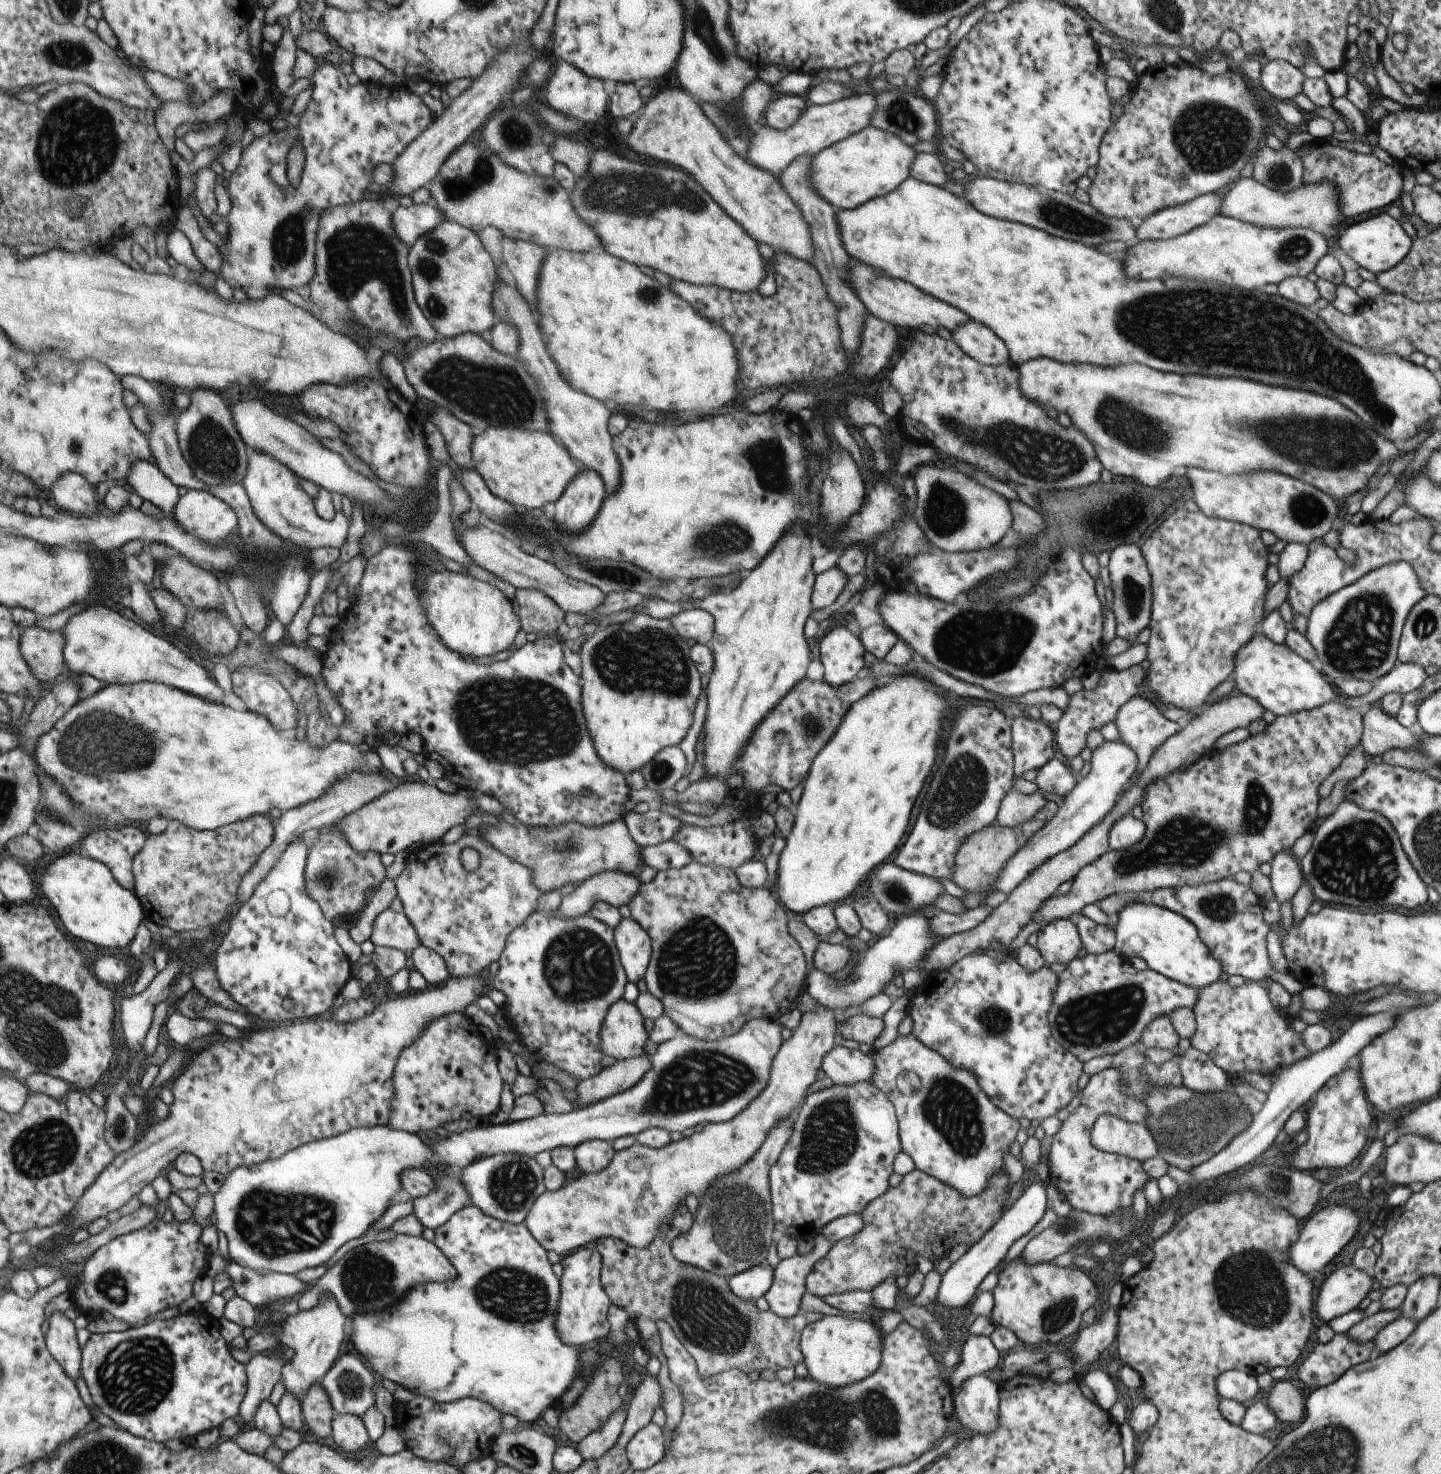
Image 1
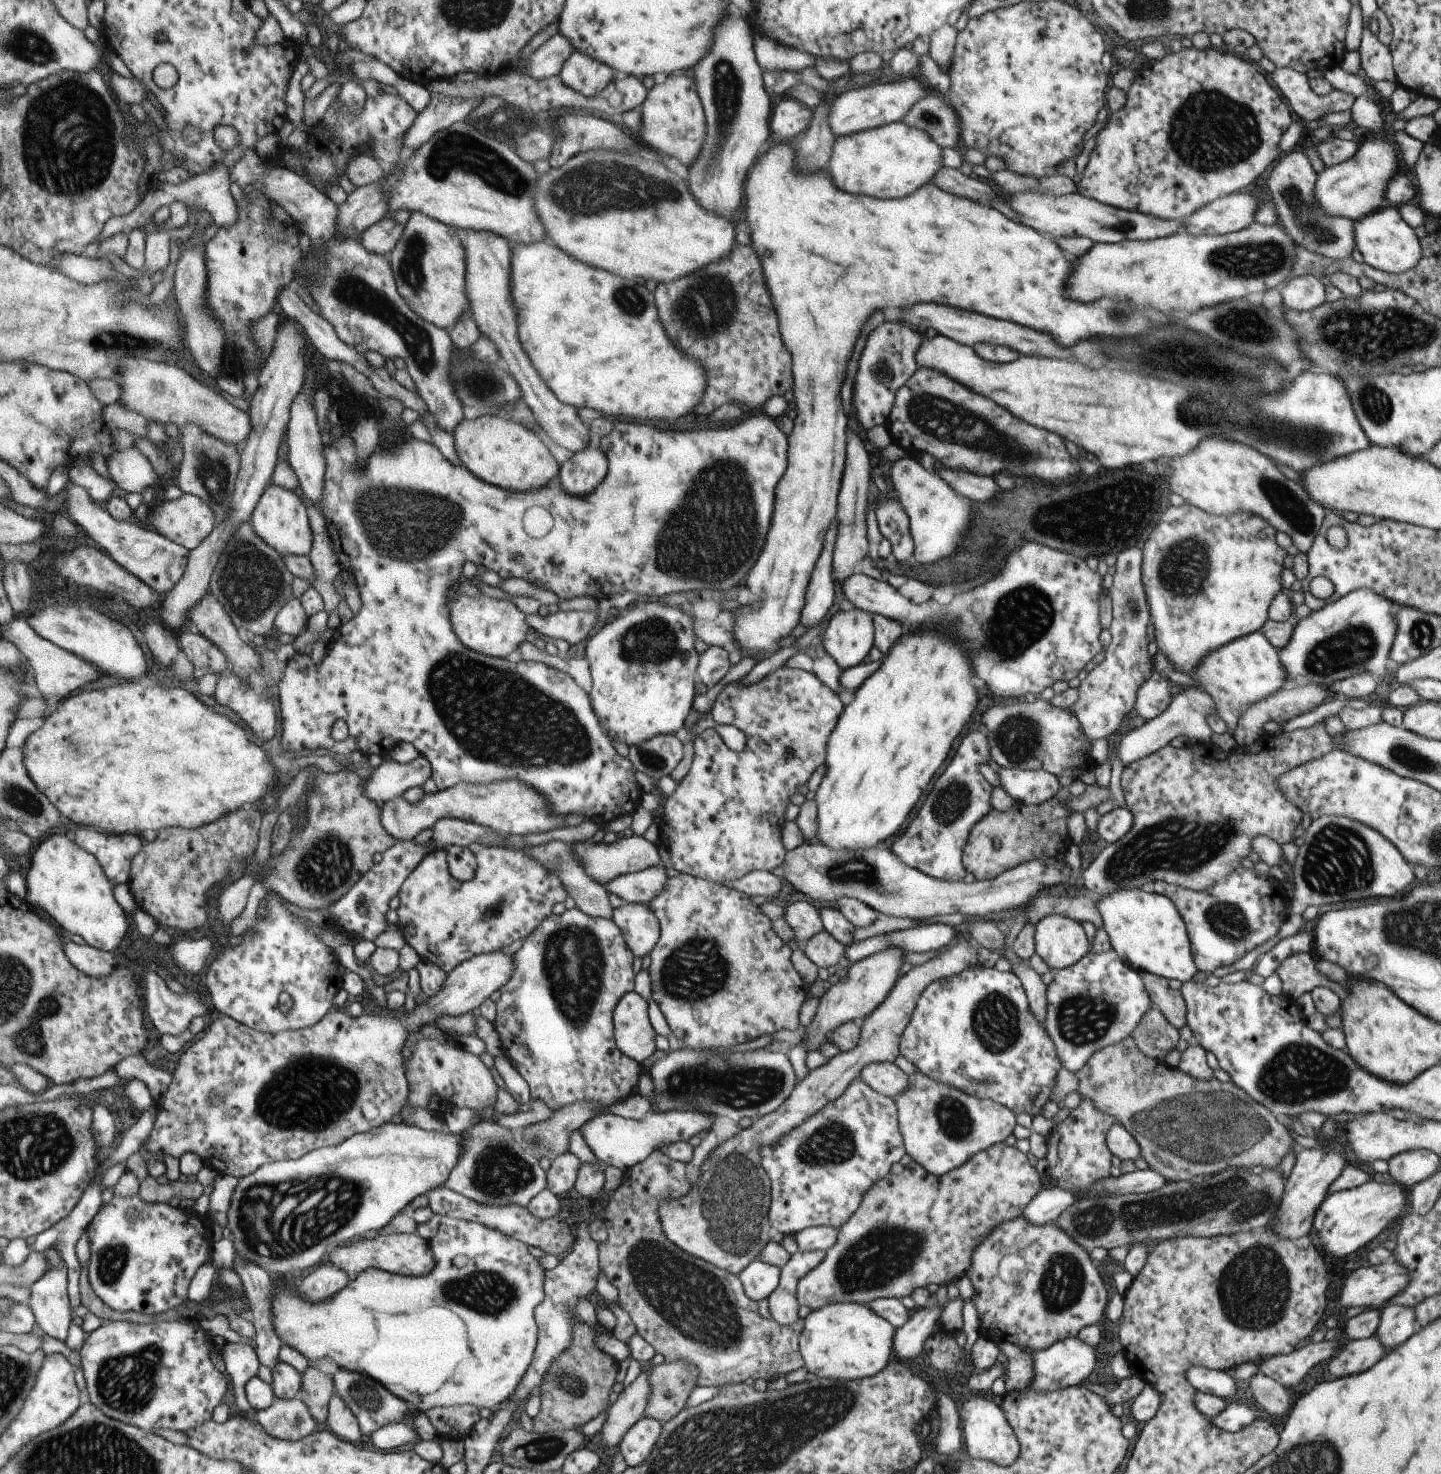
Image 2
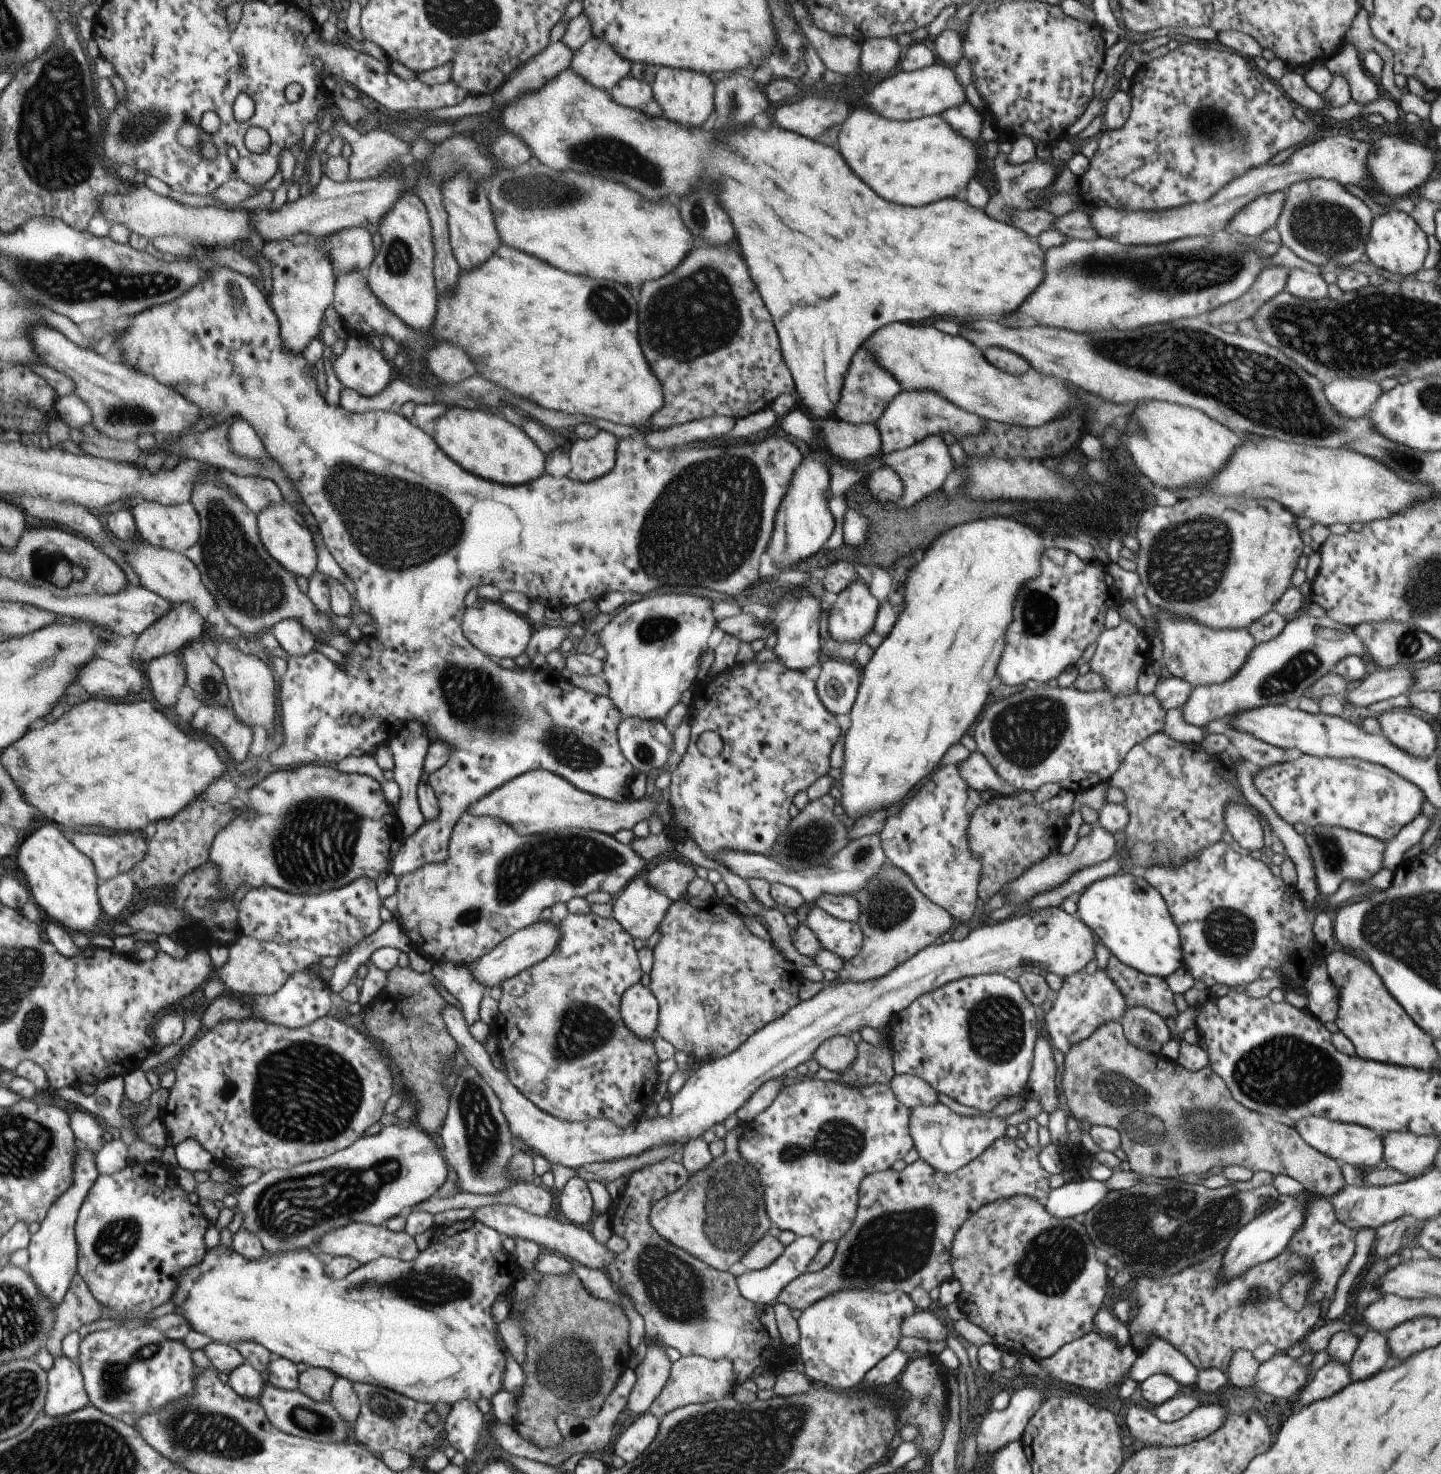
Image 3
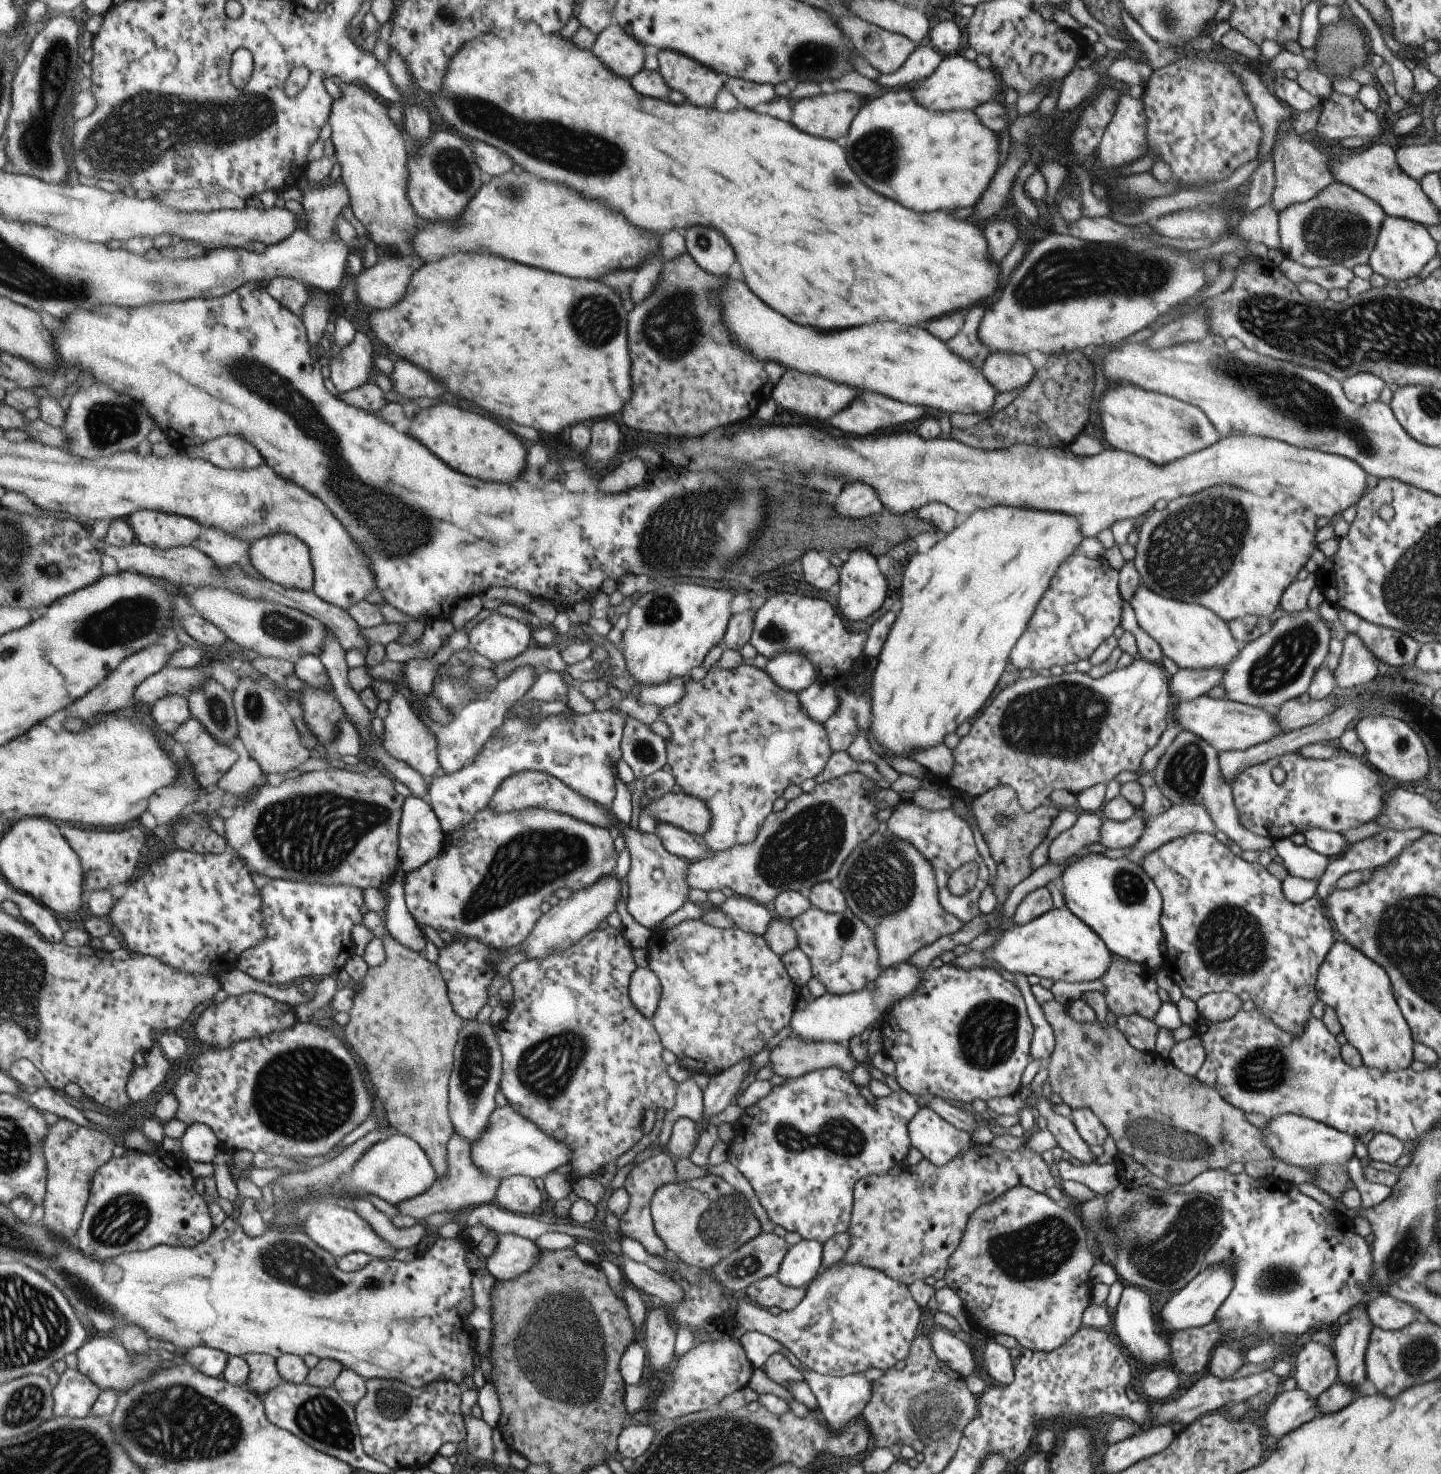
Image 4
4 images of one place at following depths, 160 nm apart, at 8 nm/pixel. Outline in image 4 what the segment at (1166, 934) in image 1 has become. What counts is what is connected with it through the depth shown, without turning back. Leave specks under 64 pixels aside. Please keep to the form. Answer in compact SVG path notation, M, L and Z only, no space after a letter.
M1088 852L1066 864L1055 882L1062 892L1064 907L1088 926L1103 941L1110 953L1144 966L1151 972L1157 966L1164 967L1166 946L1159 924L1162 900L1157 887L1141 868L1140 863L1123 857L1108 858L1101 853Z

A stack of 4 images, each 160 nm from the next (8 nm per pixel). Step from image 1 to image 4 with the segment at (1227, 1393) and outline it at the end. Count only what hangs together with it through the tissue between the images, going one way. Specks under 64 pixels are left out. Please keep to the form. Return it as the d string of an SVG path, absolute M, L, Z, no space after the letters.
M1121 1282L1121 1293L1113 1312L1113 1330L1119 1335L1122 1346L1125 1346L1133 1357L1137 1358L1143 1366L1152 1369L1159 1362L1167 1362L1170 1356L1170 1346L1165 1334L1158 1331L1155 1314L1151 1313L1151 1304L1147 1294L1131 1284Z

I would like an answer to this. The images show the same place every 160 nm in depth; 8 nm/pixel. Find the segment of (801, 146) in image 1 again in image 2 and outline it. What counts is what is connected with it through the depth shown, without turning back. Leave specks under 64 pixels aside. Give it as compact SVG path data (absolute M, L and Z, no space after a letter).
M913 77L891 83L866 85L846 91L831 103L828 125L837 138L841 135L901 121L919 99L927 97L928 94L931 95L921 85L921 81Z

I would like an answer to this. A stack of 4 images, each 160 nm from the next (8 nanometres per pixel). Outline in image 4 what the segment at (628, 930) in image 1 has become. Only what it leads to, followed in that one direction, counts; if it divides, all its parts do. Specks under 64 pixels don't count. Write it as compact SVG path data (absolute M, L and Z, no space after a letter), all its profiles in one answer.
M621 821L615 823L614 828L612 833L618 836L616 834L620 832L630 858L630 867L625 876L627 879L626 910L633 920L651 930L666 916L685 904L690 890L686 883L689 862L683 857L667 852L655 836L655 830L652 831L644 826L635 830Z

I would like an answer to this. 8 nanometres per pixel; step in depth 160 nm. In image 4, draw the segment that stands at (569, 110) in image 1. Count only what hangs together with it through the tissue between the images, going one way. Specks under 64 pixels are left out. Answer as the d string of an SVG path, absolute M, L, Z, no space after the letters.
M611 22L596 36L590 51L617 76L631 78L643 70L643 48L619 23Z

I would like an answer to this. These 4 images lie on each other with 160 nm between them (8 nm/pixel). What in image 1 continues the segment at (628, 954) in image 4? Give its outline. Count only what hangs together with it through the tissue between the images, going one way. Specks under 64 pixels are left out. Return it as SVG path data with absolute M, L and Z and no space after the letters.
M533 911L507 935L497 962L499 968L491 984L499 992L498 1008L510 1023L510 1029L519 1036L519 1041L515 1041L513 1047L519 1049L531 1063L543 1060L557 1066L575 1080L598 1075L603 1070L603 1054L600 1051L602 1022L608 1008L622 998L623 987L628 982L614 943L614 929L587 913L562 917Z

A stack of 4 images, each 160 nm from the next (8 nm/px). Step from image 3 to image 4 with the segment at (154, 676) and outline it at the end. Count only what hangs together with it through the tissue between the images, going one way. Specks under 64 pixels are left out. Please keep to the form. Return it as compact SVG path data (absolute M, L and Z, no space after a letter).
M169 695L159 699L151 710L151 717L157 724L184 725L192 718L190 702L183 695Z

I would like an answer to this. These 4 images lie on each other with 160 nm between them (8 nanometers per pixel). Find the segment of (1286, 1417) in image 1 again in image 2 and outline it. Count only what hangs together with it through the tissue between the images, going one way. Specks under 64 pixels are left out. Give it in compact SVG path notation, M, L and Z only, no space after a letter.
M1257 1370L1247 1384L1253 1400L1267 1414L1279 1416L1281 1413L1289 1412L1293 1393L1273 1381L1271 1377Z

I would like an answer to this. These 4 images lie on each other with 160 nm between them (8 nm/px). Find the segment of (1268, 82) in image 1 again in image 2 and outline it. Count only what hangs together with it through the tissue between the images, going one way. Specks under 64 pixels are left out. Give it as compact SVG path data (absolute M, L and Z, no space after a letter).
M1275 68L1270 74L1281 98L1301 121L1321 119L1331 112L1343 112L1356 99L1333 88L1326 95L1315 94L1309 88L1309 78L1304 73L1288 68Z

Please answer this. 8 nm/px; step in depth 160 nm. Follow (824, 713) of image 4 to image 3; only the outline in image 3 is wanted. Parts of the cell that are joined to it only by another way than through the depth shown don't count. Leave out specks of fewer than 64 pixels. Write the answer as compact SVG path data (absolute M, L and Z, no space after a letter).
M823 658L814 685L827 712L843 716L851 710L856 697L857 670L838 658Z

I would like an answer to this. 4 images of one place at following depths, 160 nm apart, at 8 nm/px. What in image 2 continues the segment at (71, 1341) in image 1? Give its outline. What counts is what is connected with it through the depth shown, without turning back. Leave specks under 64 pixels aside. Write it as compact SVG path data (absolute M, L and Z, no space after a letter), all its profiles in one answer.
M57 1247L44 1250L50 1269L29 1288L30 1296L27 1305L33 1312L37 1326L47 1335L61 1341L67 1338L69 1326L72 1325L72 1302L68 1291L68 1266Z

